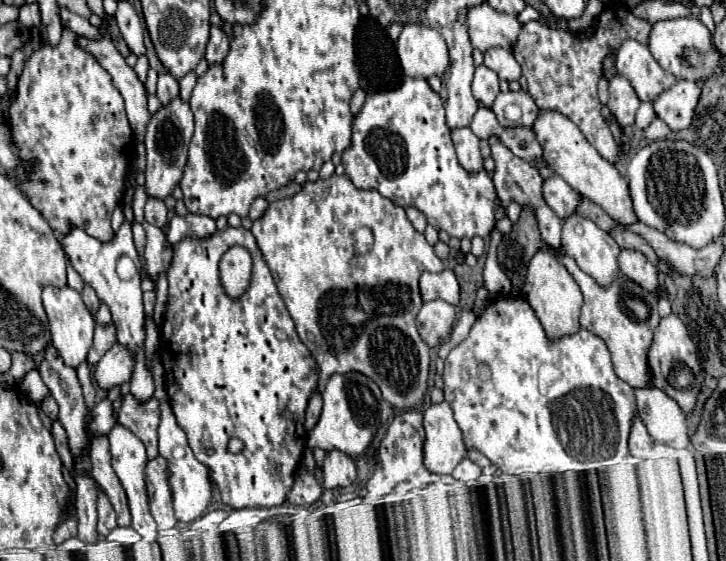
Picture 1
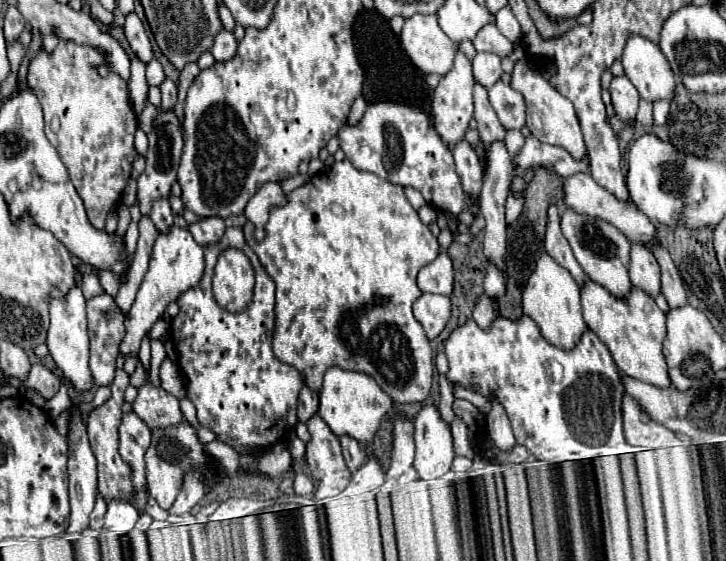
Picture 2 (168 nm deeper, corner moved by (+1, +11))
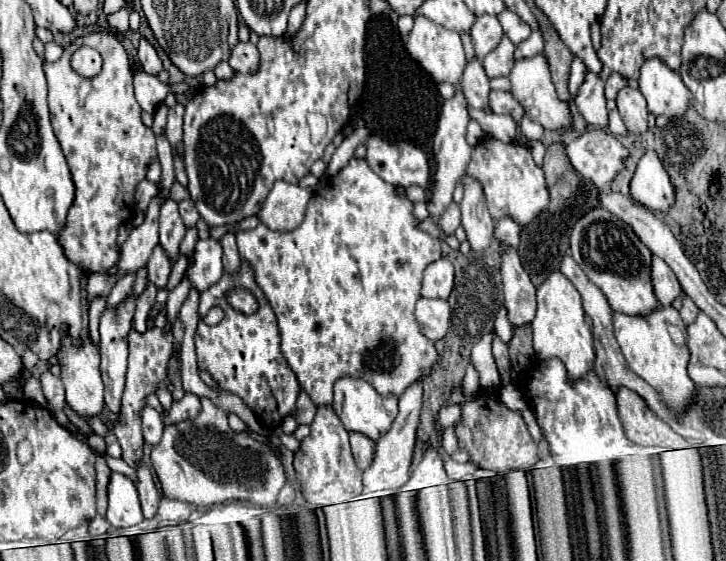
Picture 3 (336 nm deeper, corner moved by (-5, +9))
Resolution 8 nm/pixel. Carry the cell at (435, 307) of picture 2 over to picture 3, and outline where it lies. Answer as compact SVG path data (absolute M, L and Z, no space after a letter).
M421 298L415 308L415 318L421 326L421 332L431 340L437 342L447 334L451 310L447 300L429 300Z

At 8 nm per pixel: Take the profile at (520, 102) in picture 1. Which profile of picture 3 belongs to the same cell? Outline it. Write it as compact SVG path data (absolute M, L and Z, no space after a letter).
M491 90L489 108L493 114L509 114L509 110L513 110L513 118L517 118L517 122L523 118L523 108L519 106L519 102L513 98L511 92Z

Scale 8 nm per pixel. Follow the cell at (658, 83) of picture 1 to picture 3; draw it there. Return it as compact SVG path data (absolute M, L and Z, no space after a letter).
M651 58L641 66L639 78L641 94L647 100L647 110L655 116L677 118L683 116L689 108L691 94L681 82L681 76L669 70L661 60Z

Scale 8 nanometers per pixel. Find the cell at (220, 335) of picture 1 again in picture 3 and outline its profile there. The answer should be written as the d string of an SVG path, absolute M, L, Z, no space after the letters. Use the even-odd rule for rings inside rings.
M247 262L241 264L241 270L237 274L223 274L217 284L201 292L199 316L203 318L213 306L221 306L225 318L217 326L207 326L203 320L199 322L195 332L199 368L213 374L221 390L237 394L269 428L279 426L281 420L295 410L299 382L297 378L293 378L293 372L289 370L281 354L277 320L273 318L273 310L269 310L269 304L265 302L265 294L255 284L254 272ZM233 288L250 290L258 301L259 310L255 314L241 314L233 306L229 306L225 294Z

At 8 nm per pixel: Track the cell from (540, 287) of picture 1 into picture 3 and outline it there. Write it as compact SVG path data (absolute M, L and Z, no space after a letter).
M551 274L537 288L537 316L531 324L533 328L533 348L539 360L559 358L567 368L567 378L571 382L583 378L589 370L593 370L595 350L591 326L585 322L585 312L581 306L581 296L575 286L561 274Z

